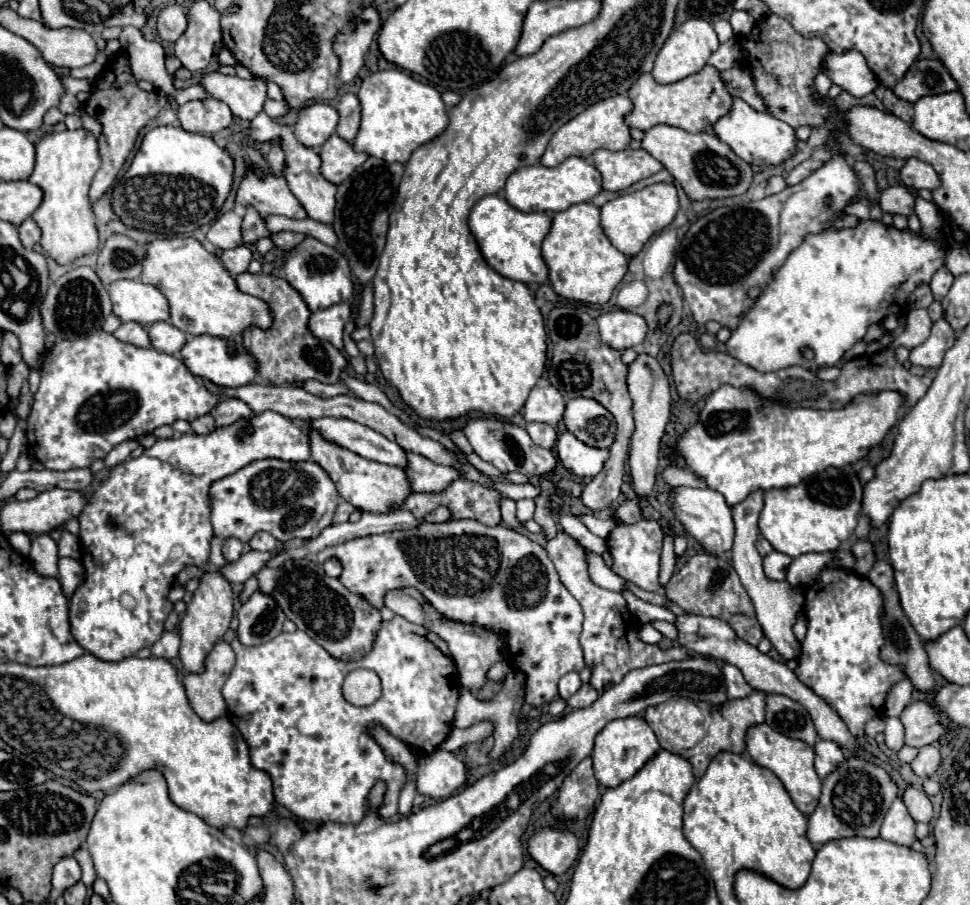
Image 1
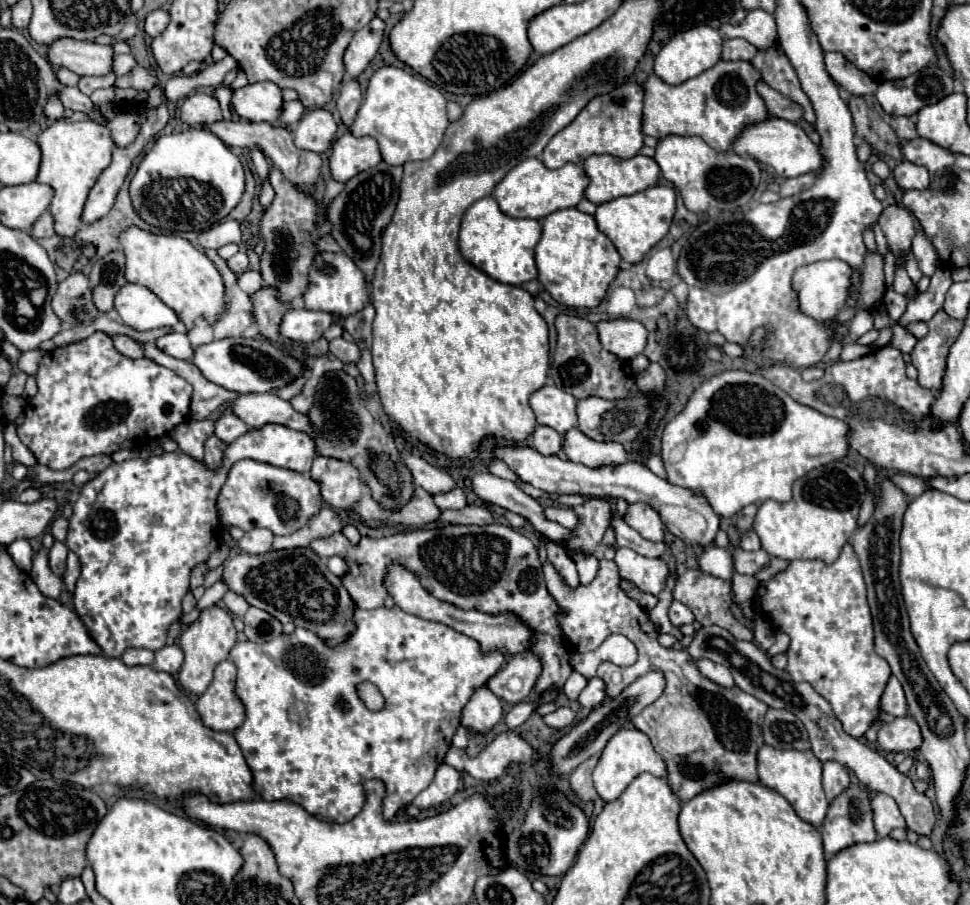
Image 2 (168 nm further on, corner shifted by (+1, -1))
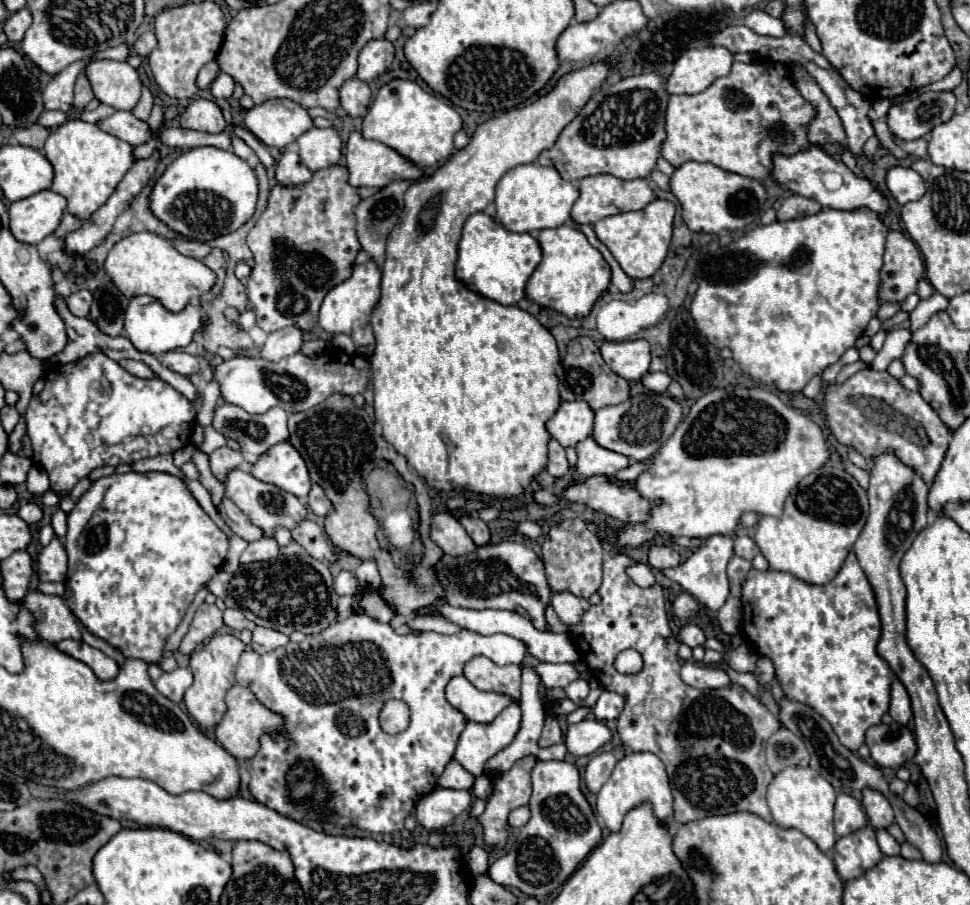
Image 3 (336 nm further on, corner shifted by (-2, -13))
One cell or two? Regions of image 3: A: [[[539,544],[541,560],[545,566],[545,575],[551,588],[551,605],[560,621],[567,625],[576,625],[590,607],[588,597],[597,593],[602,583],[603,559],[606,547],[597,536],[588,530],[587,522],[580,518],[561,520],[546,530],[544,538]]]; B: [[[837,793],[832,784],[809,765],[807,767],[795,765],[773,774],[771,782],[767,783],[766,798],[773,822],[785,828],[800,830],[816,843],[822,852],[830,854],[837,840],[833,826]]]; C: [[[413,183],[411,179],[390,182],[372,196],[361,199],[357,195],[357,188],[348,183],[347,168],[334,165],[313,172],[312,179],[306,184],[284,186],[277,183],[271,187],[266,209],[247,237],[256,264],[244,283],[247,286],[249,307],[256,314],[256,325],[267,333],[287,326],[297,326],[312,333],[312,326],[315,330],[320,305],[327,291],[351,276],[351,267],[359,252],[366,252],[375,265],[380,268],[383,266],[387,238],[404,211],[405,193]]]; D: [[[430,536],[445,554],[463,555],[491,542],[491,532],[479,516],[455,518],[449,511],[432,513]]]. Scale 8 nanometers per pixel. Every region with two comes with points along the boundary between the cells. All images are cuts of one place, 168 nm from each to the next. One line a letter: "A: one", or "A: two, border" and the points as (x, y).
A: two, border (551, 593), (561, 589), (568, 589), (574, 594), (587, 598)
B: one
C: two, border (361, 199), (353, 210), (354, 235), (361, 250)
D: two, border (458, 520), (465, 533), (476, 545)

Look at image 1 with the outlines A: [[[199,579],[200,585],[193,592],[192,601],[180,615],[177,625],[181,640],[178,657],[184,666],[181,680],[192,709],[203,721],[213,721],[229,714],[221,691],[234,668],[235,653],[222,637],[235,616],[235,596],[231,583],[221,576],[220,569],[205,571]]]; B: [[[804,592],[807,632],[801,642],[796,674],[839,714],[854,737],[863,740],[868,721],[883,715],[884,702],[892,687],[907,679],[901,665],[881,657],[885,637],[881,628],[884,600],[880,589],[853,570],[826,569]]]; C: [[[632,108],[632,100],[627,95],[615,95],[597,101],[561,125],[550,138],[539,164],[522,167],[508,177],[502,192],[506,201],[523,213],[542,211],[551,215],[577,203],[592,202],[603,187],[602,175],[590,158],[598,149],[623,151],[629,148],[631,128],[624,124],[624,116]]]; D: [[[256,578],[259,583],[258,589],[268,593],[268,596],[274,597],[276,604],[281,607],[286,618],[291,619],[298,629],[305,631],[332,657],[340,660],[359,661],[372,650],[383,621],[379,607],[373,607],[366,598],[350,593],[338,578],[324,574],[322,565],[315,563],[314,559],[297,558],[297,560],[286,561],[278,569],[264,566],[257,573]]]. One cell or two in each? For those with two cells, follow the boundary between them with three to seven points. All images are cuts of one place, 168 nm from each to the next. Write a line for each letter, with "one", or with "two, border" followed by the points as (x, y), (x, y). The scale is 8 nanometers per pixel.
A: two, border (221, 639), (207, 653), (200, 671), (185, 672)
B: one
C: two, border (589, 159), (584, 156), (572, 155), (555, 166), (548, 167), (541, 163), (539, 164)
D: one

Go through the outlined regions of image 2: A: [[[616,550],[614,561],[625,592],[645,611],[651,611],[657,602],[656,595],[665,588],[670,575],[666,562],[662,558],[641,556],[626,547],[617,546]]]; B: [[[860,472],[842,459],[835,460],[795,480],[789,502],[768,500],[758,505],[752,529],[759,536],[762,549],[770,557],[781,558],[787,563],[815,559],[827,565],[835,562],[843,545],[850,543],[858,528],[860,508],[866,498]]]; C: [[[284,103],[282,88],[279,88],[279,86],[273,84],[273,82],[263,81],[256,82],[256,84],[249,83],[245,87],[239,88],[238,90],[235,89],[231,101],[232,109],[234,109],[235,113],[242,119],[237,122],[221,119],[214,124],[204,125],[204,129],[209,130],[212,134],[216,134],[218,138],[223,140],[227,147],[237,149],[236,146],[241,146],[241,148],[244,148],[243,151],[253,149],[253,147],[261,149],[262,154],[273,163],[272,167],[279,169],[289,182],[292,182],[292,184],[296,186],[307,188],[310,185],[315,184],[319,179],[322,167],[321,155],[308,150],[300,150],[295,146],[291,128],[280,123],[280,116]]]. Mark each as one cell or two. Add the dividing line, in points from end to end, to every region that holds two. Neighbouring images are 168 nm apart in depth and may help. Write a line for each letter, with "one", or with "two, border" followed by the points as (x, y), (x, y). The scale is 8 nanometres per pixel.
A: two, border (623, 580), (627, 579), (642, 591), (655, 595)
B: one
C: two, border (242, 119), (261, 121), (280, 124)

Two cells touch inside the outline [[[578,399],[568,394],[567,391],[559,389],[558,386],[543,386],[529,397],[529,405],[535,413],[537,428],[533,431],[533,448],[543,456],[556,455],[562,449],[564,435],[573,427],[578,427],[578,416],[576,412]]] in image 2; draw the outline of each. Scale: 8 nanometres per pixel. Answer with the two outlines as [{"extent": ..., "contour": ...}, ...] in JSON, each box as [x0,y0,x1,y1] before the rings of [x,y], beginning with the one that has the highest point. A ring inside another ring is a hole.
[{"extent":[529,384,578,436],"contour":[[[551,384],[543,386],[529,397],[529,405],[538,425],[550,426],[561,436],[571,428],[578,427],[577,404],[578,399],[572,394]]]},{"extent":[532,425,564,456],"contour":[[[537,425],[532,434],[533,448],[543,456],[556,455],[562,449],[564,436],[550,426]]]}]

